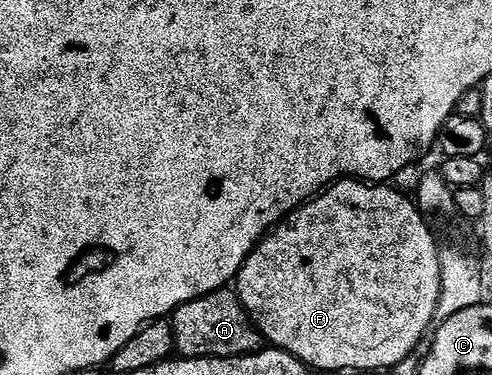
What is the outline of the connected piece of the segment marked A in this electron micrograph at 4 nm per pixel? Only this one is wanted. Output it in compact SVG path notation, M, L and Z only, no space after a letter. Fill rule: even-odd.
M232 289L203 295L176 308L170 322L174 329L175 354L186 359L231 359L234 355L255 355L266 343L239 295Z

